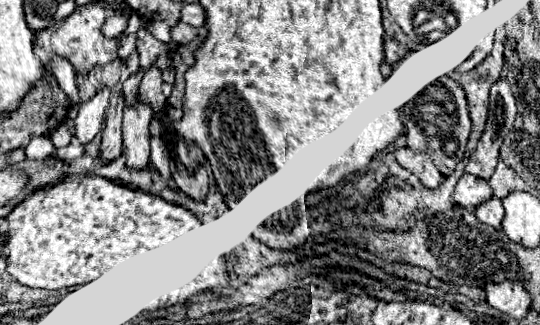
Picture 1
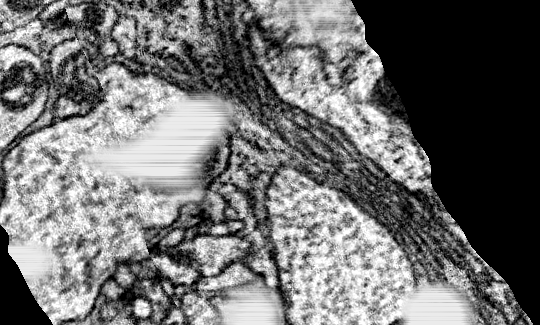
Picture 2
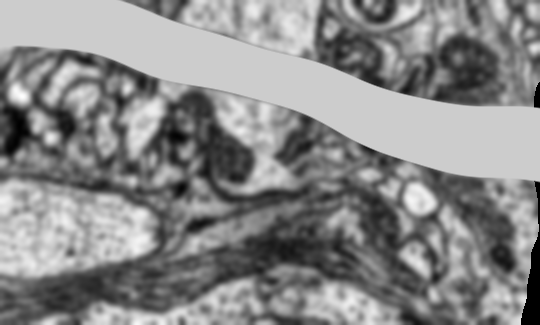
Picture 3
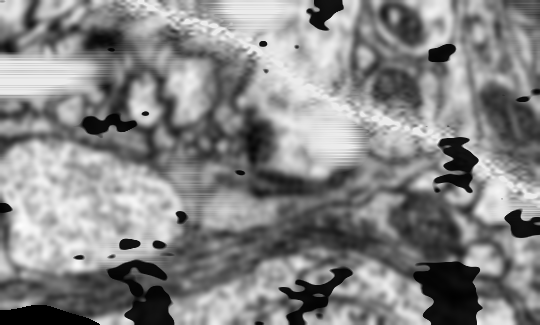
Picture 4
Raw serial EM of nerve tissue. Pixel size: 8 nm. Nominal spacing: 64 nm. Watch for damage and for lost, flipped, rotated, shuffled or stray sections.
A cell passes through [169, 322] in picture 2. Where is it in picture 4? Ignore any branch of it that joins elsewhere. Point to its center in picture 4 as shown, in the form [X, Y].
[192, 85]

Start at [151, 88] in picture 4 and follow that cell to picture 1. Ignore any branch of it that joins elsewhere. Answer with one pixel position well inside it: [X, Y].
[111, 140]

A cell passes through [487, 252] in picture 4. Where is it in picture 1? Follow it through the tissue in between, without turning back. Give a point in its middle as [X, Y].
[511, 298]

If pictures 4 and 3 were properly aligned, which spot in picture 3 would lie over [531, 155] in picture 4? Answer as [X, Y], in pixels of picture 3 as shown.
[482, 93]

